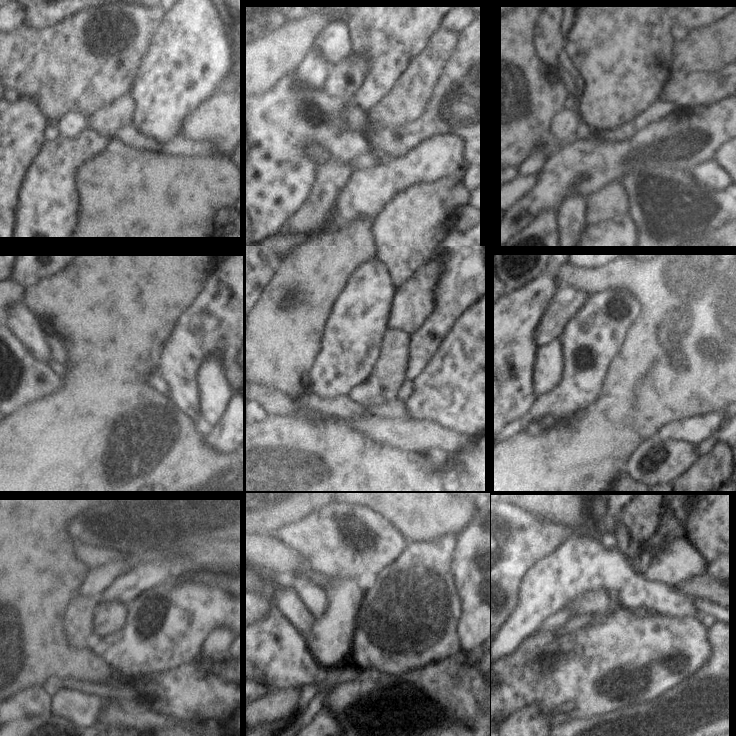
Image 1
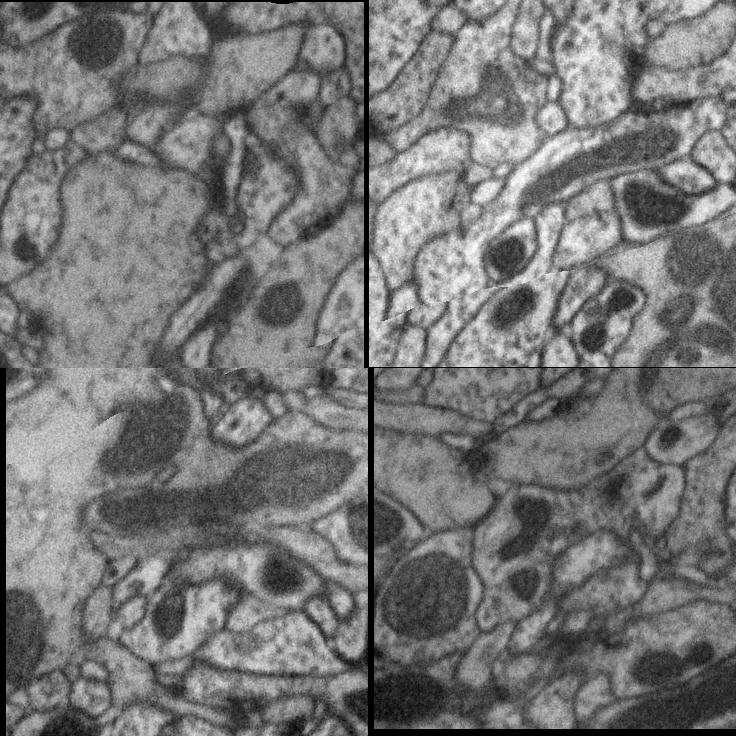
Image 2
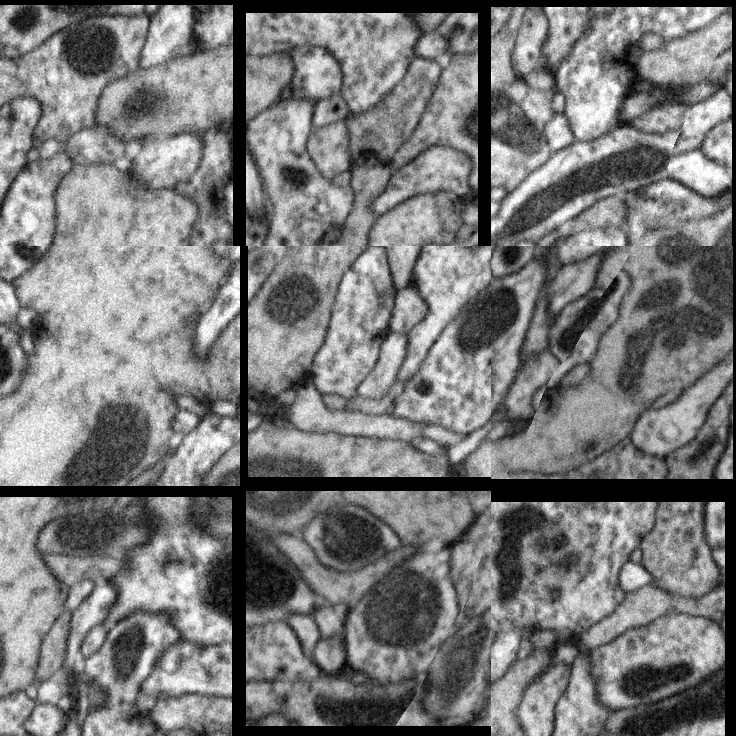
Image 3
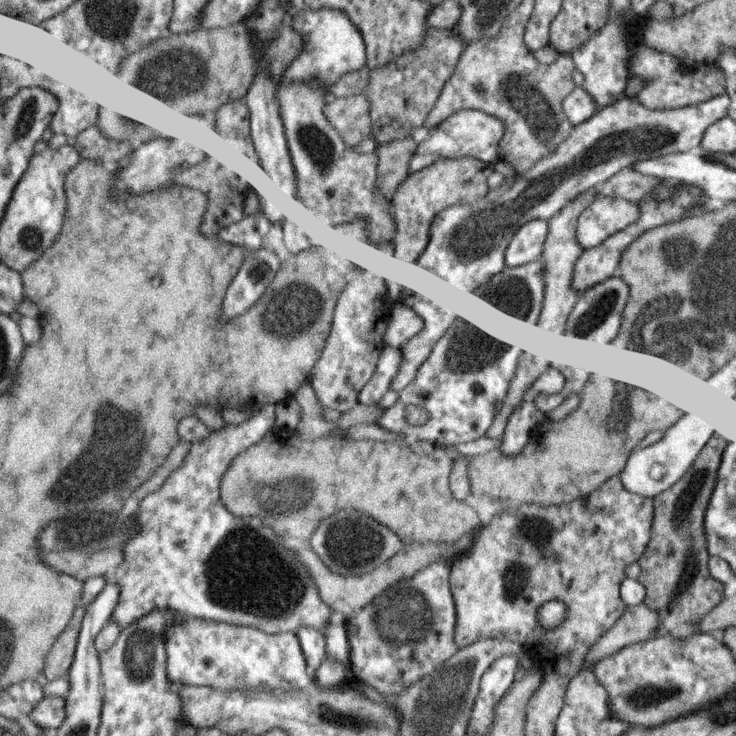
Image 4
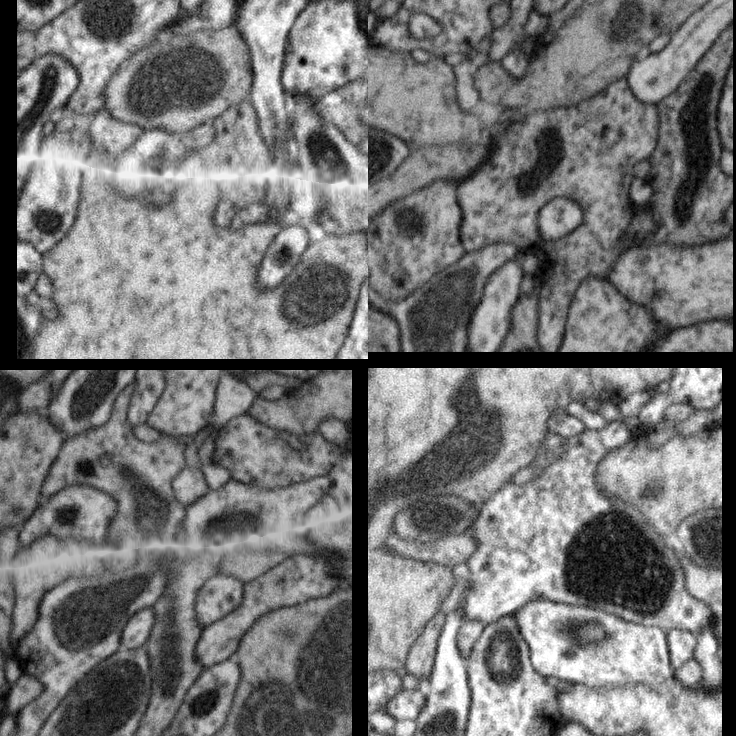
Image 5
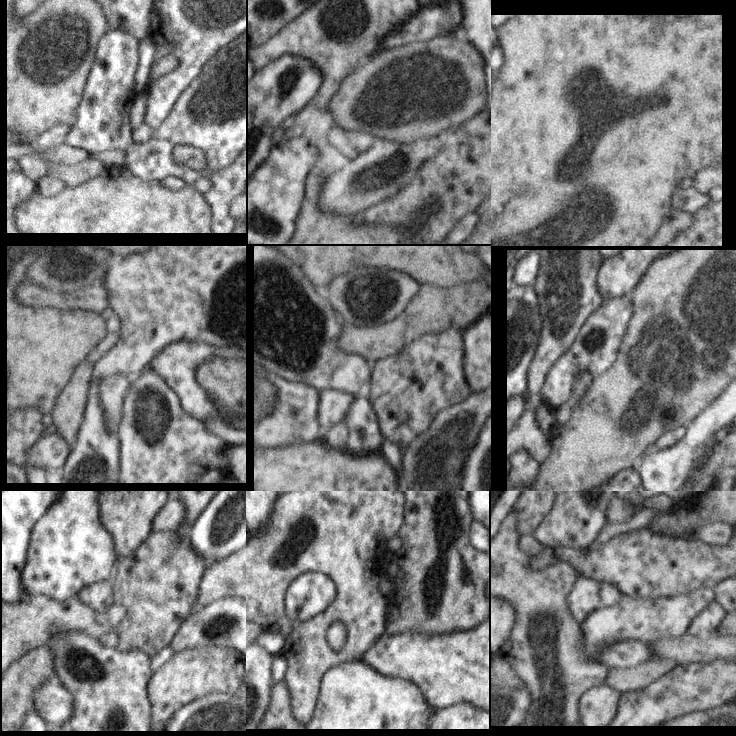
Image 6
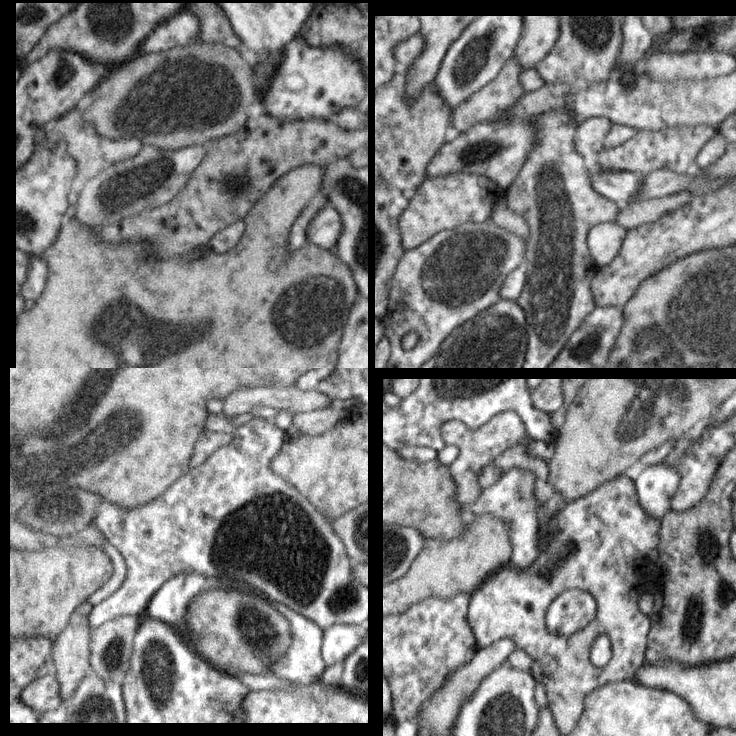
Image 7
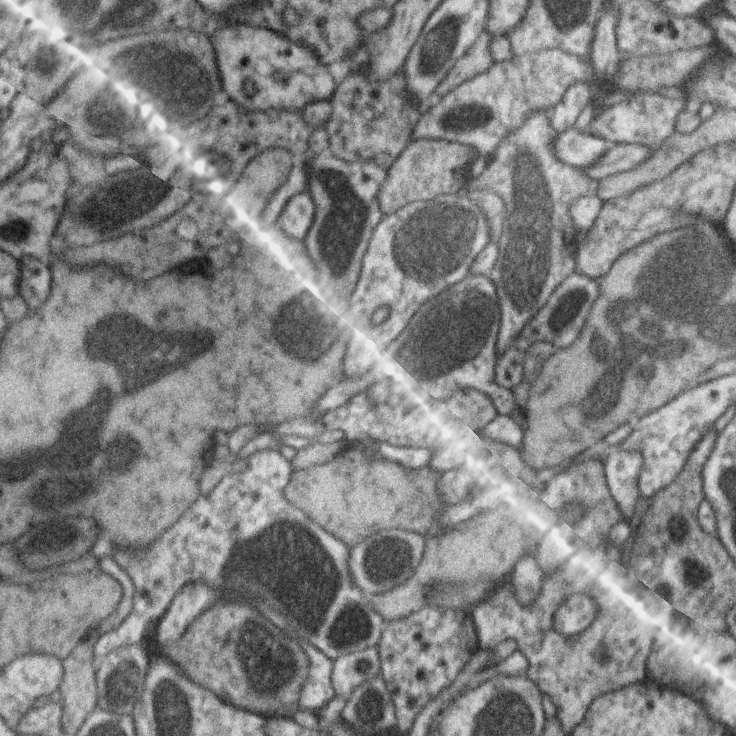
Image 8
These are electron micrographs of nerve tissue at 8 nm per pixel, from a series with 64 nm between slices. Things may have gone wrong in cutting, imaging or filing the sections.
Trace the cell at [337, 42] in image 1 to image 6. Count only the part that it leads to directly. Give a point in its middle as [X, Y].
[68, 549]

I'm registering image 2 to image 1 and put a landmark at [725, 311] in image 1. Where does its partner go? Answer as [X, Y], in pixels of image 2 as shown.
[734, 297]

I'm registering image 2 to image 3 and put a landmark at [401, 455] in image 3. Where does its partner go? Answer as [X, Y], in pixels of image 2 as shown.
[422, 445]

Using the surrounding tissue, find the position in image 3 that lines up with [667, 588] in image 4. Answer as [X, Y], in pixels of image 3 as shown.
[669, 572]

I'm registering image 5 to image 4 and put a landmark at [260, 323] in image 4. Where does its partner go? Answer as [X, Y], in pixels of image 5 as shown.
[285, 308]

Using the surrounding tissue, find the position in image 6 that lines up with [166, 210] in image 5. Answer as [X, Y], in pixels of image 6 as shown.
[392, 218]

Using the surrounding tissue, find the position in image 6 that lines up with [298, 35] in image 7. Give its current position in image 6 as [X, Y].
[39, 518]

